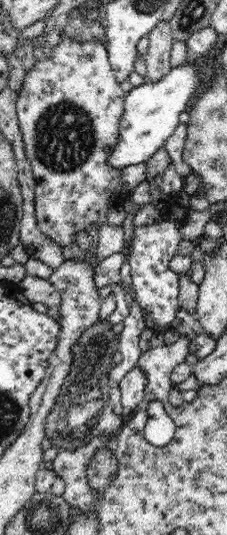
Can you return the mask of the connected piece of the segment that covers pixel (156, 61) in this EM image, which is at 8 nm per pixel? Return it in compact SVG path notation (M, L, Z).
M161 21L148 34L148 51L145 56L147 79L160 81L171 69L170 52L172 51L172 26L170 22Z

